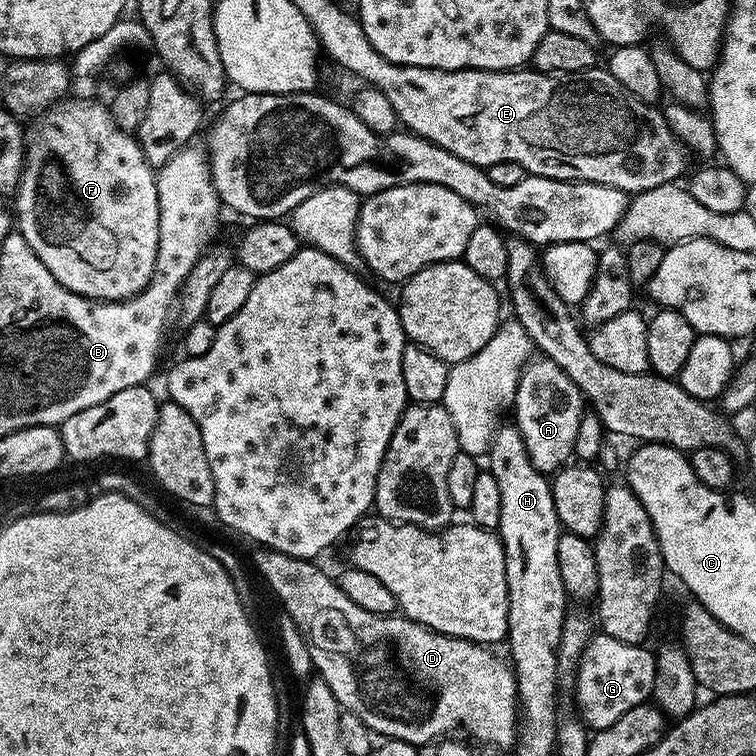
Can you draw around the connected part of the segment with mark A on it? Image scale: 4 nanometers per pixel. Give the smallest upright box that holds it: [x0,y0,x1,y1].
[514,359,586,474]

